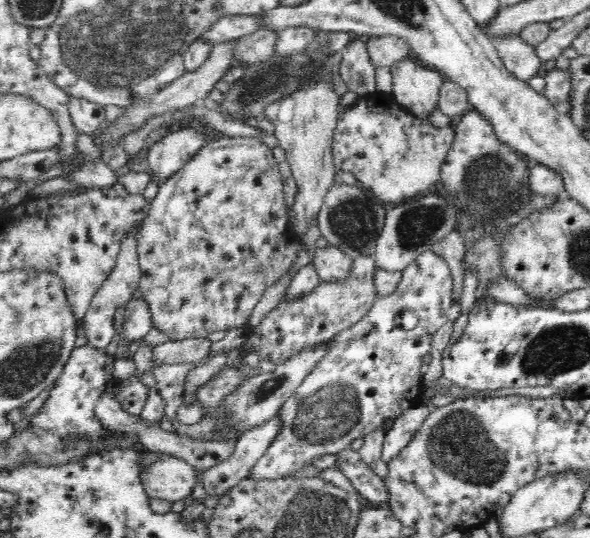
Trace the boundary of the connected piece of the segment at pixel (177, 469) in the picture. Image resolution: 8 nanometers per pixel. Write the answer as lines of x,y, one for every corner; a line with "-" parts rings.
170,454
158,459
146,474
139,476
148,497
172,504
193,495
192,489
198,485
196,468

